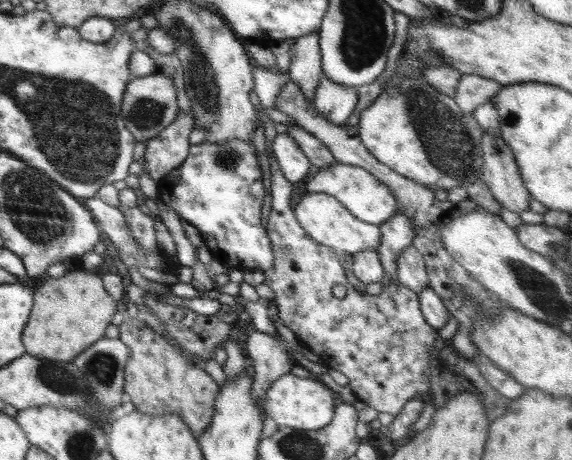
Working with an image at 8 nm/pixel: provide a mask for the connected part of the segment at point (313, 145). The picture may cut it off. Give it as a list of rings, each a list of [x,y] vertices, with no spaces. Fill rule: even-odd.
[[[286,124],[287,134],[294,138],[294,141],[299,144],[301,150],[306,154],[308,161],[313,164],[313,166],[323,169],[337,163],[337,160],[333,158],[333,155],[327,147],[319,140],[315,138],[310,132],[307,132],[304,128],[299,125]]]

